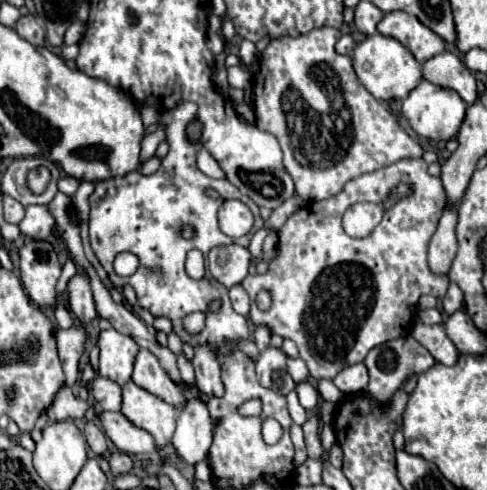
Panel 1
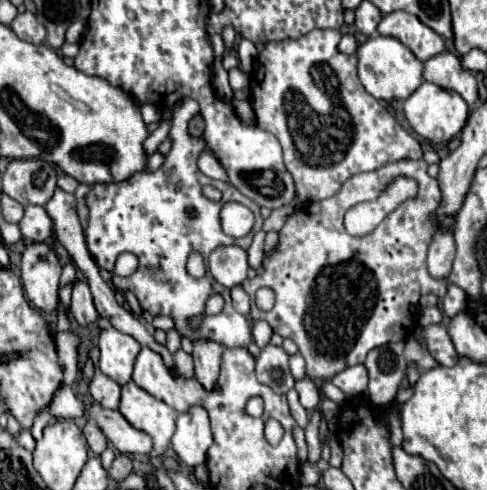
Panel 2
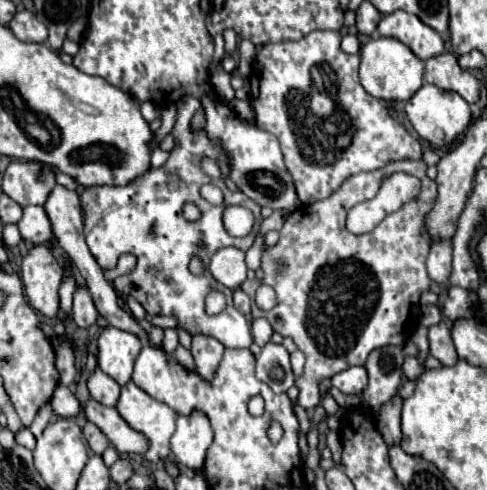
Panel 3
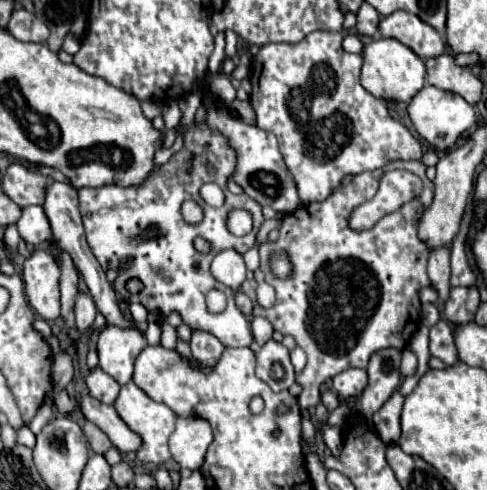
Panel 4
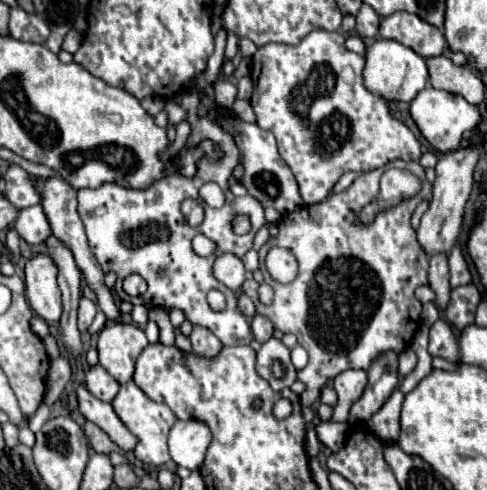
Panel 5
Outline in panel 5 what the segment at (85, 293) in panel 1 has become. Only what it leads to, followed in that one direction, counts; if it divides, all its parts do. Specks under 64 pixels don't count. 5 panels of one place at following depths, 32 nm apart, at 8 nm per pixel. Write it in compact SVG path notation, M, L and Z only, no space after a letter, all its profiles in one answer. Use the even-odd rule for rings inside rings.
M80 296L80 304L78 304L78 330L84 334L88 332L88 326L92 324L96 316L96 304L94 300L86 298L86 296Z

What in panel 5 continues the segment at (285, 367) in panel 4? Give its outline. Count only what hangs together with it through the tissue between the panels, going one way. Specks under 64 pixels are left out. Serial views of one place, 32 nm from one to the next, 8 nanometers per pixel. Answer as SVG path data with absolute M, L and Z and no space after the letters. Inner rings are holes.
M270 338L268 342L264 342L262 348L258 350L256 372L276 392L296 382L296 368L290 362L290 350L276 338Z

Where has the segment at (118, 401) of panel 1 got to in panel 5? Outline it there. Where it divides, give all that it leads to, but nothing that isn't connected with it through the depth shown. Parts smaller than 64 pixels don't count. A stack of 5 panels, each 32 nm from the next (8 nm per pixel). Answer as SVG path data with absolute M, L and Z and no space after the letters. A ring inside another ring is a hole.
M100 364L92 366L90 372L86 374L86 386L102 402L112 402L120 388L118 382Z

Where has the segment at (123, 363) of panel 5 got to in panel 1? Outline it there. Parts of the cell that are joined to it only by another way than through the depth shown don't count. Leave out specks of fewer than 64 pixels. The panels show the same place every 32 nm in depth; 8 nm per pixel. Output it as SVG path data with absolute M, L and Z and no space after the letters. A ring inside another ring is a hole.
M108 328L100 332L98 348L100 348L98 376L110 378L120 386L126 384L132 376L132 364L138 354L138 344L130 336L120 334L114 328Z

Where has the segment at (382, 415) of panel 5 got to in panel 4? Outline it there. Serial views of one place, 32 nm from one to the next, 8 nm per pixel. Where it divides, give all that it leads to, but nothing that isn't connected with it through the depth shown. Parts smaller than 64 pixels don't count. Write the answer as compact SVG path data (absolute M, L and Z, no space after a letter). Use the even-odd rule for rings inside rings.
M394 392L394 396L370 420L370 424L386 444L398 444L400 440L402 402L404 402L404 396L400 392Z

